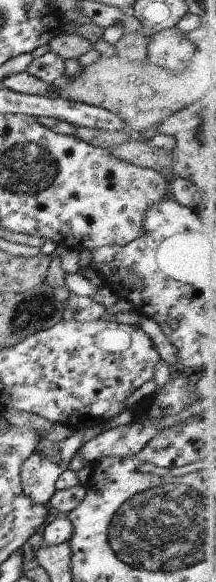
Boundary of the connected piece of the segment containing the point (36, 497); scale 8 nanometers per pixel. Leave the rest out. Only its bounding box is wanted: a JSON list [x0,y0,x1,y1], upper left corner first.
[20,451,62,505]

